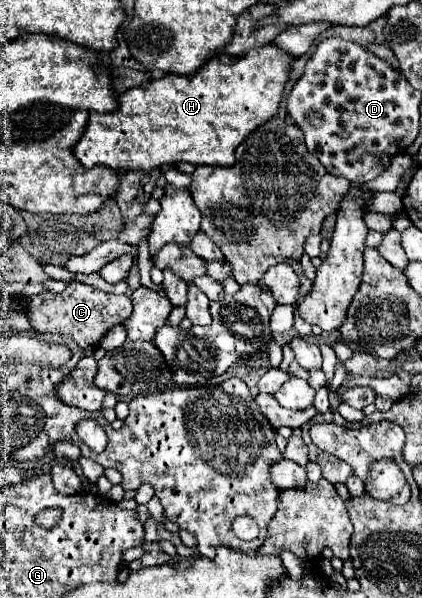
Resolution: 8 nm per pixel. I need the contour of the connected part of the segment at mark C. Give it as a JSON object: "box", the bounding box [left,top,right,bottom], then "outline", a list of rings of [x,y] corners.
{"box":[23,283,131,349],"outline":[[[69,283],[61,295],[39,293],[27,297],[23,303],[23,313],[31,321],[37,333],[53,333],[71,337],[81,349],[93,349],[99,345],[101,337],[115,325],[125,323],[131,311],[131,299],[127,295],[113,295],[99,291],[83,283]]]}

